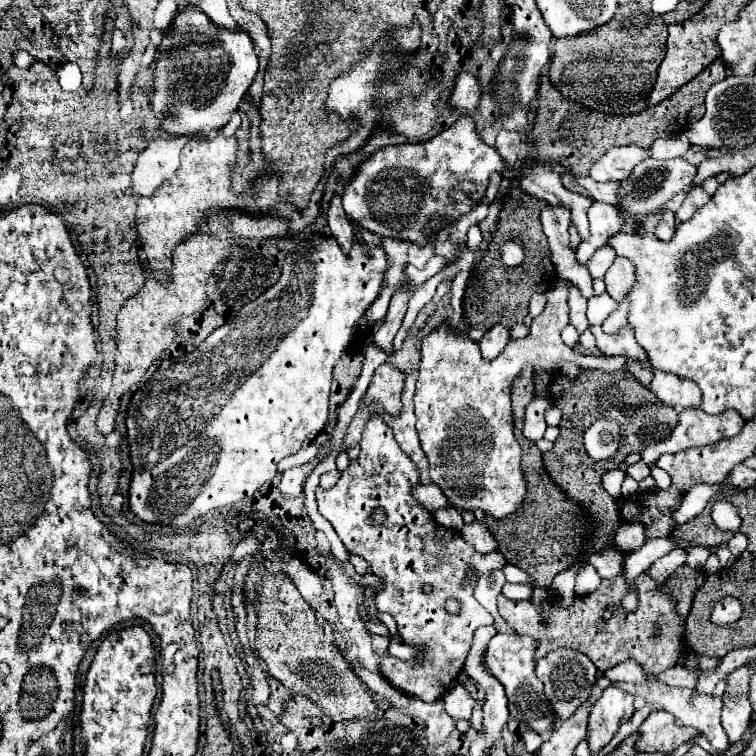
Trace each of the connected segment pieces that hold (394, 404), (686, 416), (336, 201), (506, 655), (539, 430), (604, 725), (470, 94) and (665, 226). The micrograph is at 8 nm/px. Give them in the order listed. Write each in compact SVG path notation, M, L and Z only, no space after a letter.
M387 364L379 366L369 390L365 394L365 404L379 404L389 414L399 414L401 410L401 392L403 392L405 374Z
M683 410L671 436L645 448L641 456L647 464L653 464L663 454L677 454L687 448L707 446L725 438L733 438L739 434L743 424L743 418L739 418L735 410L727 410L717 416L709 416L703 410Z
M333 196L331 204L329 204L327 222L329 222L329 228L331 228L331 236L335 236L335 242L343 248L345 254L349 254L347 250L351 250L351 246L355 242L355 228L349 222L339 196Z
M497 634L489 642L489 648L485 654L485 666L505 686L511 718L515 718L521 726L531 728L541 734L541 732L555 730L557 716L551 708L551 702L547 700L545 692L543 692L543 682L535 676L533 652L535 652L533 638L519 636L519 634Z
M535 398L529 408L527 408L527 414L525 414L525 426L523 426L523 436L527 440L539 440L543 438L545 434L545 418L543 418L543 412L545 408L549 406L549 400L547 398Z
M609 686L591 708L591 734L587 734L591 752L597 754L619 730L623 722L633 716L633 694Z
M461 72L461 74L457 76L455 92L451 94L449 104L451 104L451 108L457 108L457 110L461 110L461 112L471 112L471 110L477 108L479 96L481 96L481 90L479 90L477 78L475 78L473 74Z
M663 212L659 218L659 224L655 228L655 236L659 240L669 240L675 234L675 214L673 212Z

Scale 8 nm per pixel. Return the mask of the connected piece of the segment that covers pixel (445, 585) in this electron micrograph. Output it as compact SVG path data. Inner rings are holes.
M373 414L365 424L359 444L359 456L341 472L339 482L329 490L317 486L319 512L331 522L349 554L365 558L373 574L383 580L383 590L375 594L377 610L389 612L397 622L403 644L417 646L417 654L423 654L421 662L417 662L417 656L407 662L383 656L379 662L383 678L409 696L437 702L463 670L473 632L479 626L493 624L493 616L473 596L475 582L483 574L503 568L507 562L497 550L479 554L457 530L437 524L433 514L413 498L413 488L421 484L419 470L399 448L393 430L379 414ZM375 510L385 512L385 522L379 526L371 522ZM469 572L473 572L473 578L467 582ZM423 584L431 584L433 592L423 594ZM447 598L457 598L463 604L457 616L445 610Z

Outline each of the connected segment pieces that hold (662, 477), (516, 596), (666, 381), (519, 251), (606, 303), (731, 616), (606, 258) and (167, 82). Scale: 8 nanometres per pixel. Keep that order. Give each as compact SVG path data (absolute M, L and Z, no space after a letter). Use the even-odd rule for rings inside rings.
M651 468L651 476L653 476L653 480L655 480L655 486L657 488L661 488L661 490L665 490L669 484L671 484L671 478L667 476L667 472L665 470L661 470L661 468Z
M505 584L503 586L503 594L511 600L523 600L523 598L531 598L533 594L533 586L529 584Z
M655 370L655 378L653 378L649 390L655 392L665 406L681 406L681 408L699 408L701 406L699 386L695 386L695 382L687 382L683 378L675 378L673 374L659 374L659 370Z
M505 242L503 244L503 262L507 266L517 266L519 262L523 262L523 248L521 248L521 242Z
M599 294L589 300L586 315L589 324L602 324L611 312L615 312L615 300L609 294Z
M727 596L723 600L719 600L709 616L709 620L717 626L727 626L727 624L733 624L741 618L741 612L743 612L743 606L737 598L733 596Z
M595 254L589 260L587 268L589 268L589 272L591 272L593 278L603 278L605 272L609 270L609 266L613 264L613 260L615 260L615 254Z
M197 8L179 10L179 16L173 22L167 40L163 42L155 64L157 64L157 80L153 92L153 106L157 116L163 120L165 130L179 136L197 136L197 134L207 136L209 130L213 128L221 130L231 120L231 114L239 108L239 102L253 84L253 78L259 68L257 54L253 52L253 42L243 30L239 32L221 30L215 24L211 24L205 14L199 14ZM163 110L169 110L171 116L163 116Z

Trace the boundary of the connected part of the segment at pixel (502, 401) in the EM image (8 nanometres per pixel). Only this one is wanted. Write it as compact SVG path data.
M557 280L553 288L547 292L547 306L543 314L533 318L531 334L521 340L511 340L507 348L495 358L481 358L479 344L471 342L469 336L461 330L453 330L449 324L439 326L431 332L421 344L421 362L419 362L419 378L415 390L415 416L417 416L417 434L423 446L423 452L429 458L429 474L431 480L443 490L449 500L449 506L461 510L483 510L493 518L505 518L513 514L523 502L525 494L525 478L521 472L521 446L513 436L513 410L511 410L511 382L525 368L525 364L533 364L535 370L553 370L555 362L571 360L581 368L599 368L603 372L627 370L623 356L581 356L567 348L561 340L561 330L569 324L569 306L567 306L567 280Z

